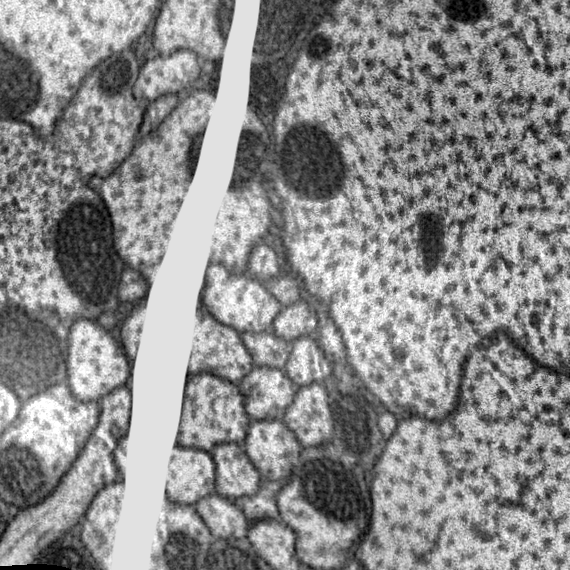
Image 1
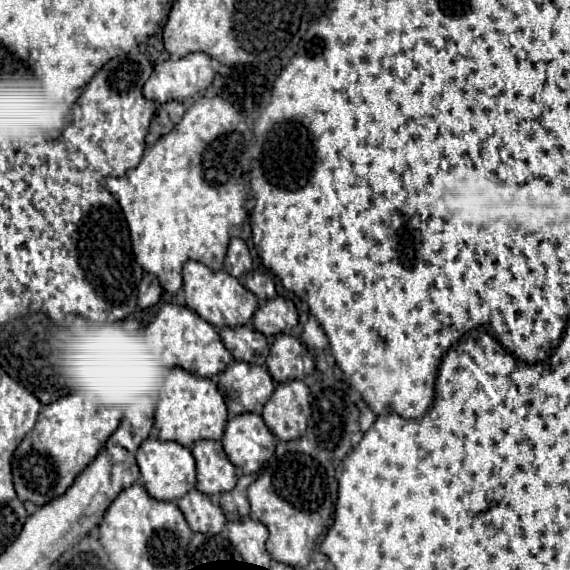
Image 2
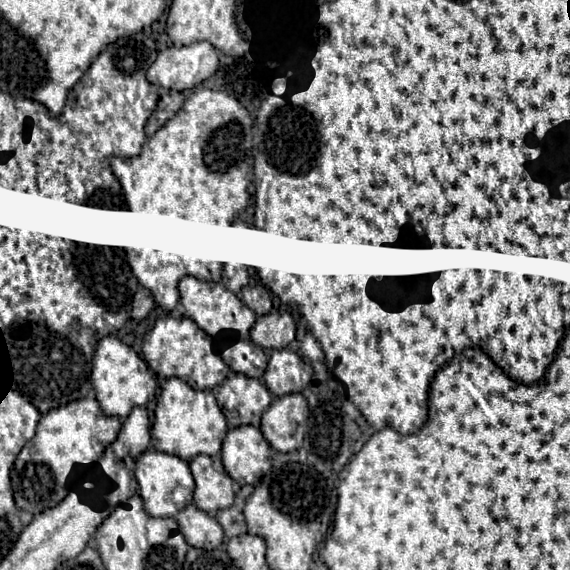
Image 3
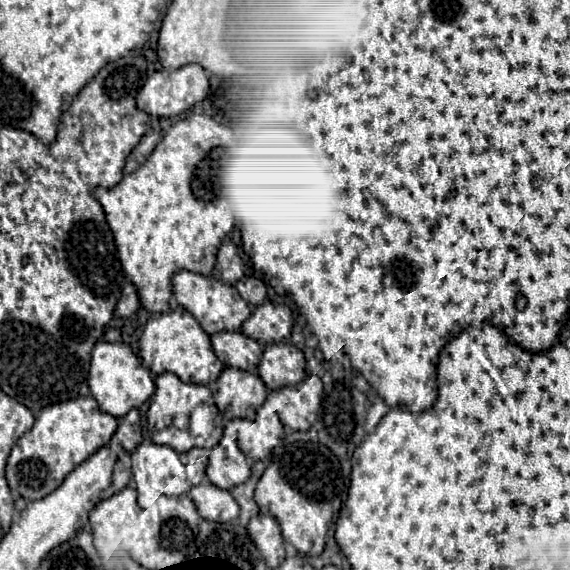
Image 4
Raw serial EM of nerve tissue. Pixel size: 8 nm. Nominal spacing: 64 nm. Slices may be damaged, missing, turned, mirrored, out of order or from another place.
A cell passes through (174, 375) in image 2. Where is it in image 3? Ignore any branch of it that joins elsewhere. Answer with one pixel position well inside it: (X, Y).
(186, 423)

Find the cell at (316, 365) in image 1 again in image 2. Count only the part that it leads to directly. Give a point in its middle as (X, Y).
(288, 361)

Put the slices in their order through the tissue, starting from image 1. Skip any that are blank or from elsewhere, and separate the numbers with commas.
1, 2, 3, 4

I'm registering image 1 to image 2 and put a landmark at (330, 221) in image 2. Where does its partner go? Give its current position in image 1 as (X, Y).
(365, 228)

